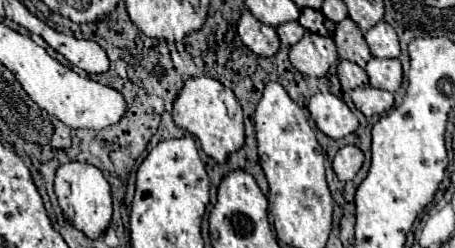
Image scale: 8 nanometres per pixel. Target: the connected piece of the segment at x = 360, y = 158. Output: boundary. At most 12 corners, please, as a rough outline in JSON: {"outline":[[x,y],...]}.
{"outline":[[344,146],[332,168],[342,182],[352,180],[364,162],[358,146]]}

